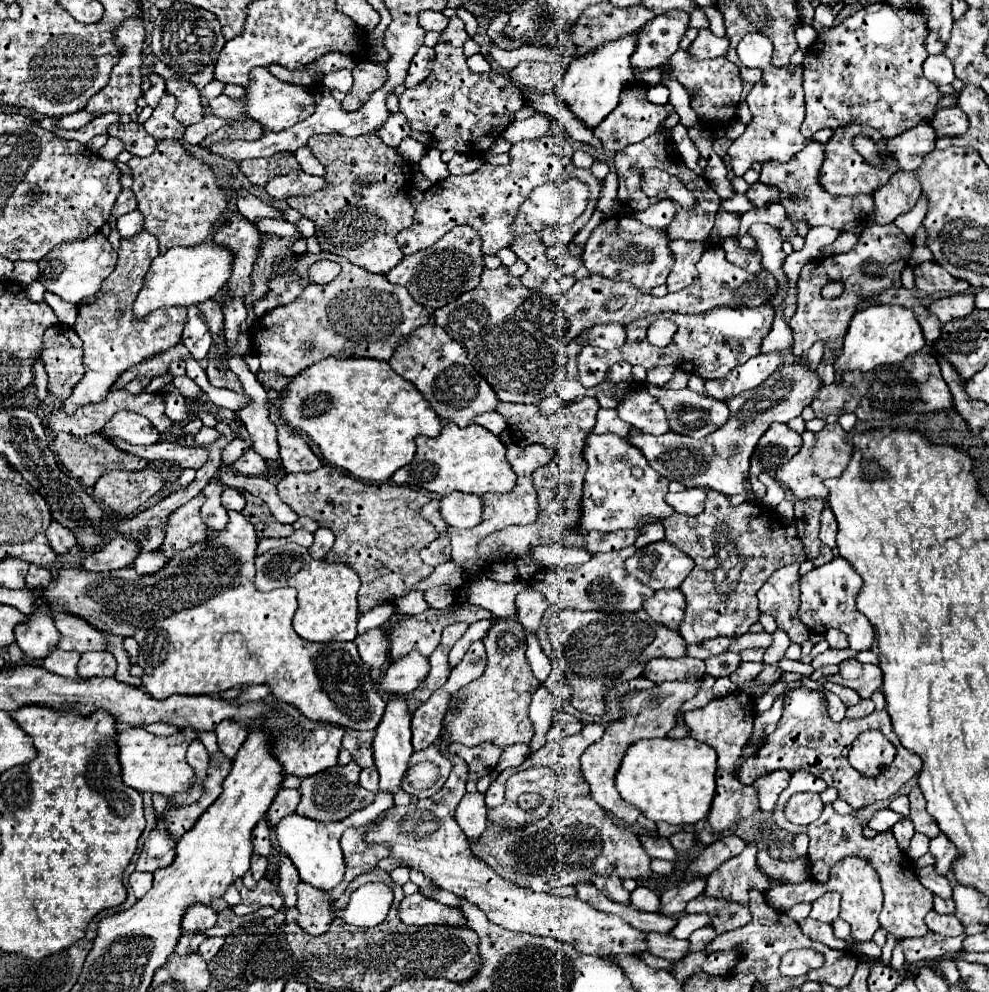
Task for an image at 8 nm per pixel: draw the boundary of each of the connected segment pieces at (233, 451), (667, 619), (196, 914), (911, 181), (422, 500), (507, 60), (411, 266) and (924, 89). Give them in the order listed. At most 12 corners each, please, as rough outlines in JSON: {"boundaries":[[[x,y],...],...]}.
{"boundaries":[[[241,437],[223,449],[223,465],[231,467],[245,451]],[[661,589],[643,601],[649,617],[679,629],[685,597],[679,589]],[[189,907],[181,925],[185,931],[207,931],[217,923],[211,907]],[[897,171],[873,191],[871,221],[893,223],[921,197],[915,173]],[[331,465],[277,491],[335,533],[359,575],[359,615],[433,573],[429,491]],[[489,43],[491,61],[511,69],[521,61],[557,61],[555,51]],[[457,225],[387,273],[439,309],[479,285],[477,231]],[[871,3],[803,61],[805,139],[923,125],[927,15]]]}

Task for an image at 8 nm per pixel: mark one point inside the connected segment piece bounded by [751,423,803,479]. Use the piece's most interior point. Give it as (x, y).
(779, 444)

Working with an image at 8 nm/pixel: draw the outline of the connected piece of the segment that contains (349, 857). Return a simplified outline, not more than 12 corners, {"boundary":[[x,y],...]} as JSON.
{"boundary":[[361,829],[341,837],[345,879],[331,891],[339,895],[361,873],[371,871],[387,847],[367,847]]}

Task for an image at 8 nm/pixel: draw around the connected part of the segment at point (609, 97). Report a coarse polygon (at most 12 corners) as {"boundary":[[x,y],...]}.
{"boundary":[[637,37],[573,57],[554,92],[591,129],[635,83]]}

